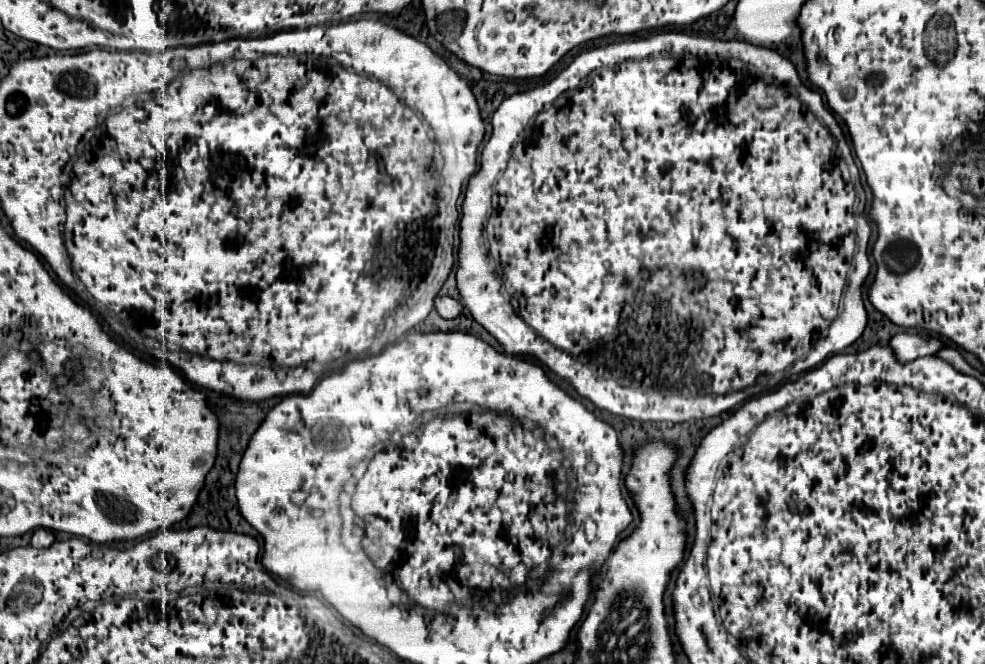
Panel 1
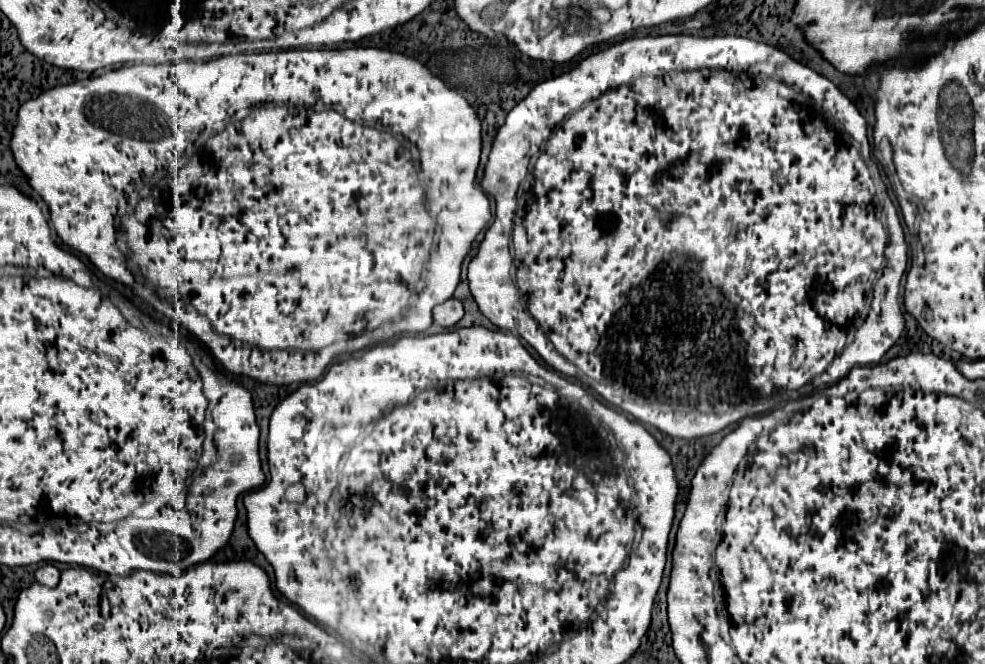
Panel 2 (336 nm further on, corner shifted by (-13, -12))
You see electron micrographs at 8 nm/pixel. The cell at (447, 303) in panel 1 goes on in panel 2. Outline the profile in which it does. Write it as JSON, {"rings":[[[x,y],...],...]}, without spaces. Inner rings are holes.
{"rings":[[[449,298],[447,302],[435,306],[433,310],[433,320],[445,328],[455,326],[461,318],[463,318],[463,304],[457,298]]]}

